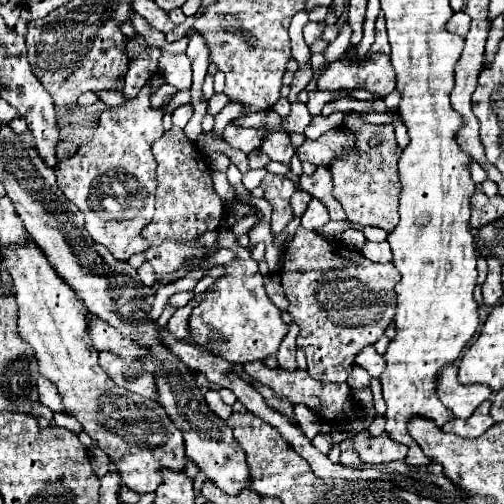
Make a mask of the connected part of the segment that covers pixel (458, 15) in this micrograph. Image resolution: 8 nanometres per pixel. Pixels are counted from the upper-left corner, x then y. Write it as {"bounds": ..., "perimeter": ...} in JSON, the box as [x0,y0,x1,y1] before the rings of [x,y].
{"bounds":[447,12,471,38],"perimeter":[[[455,12],[455,14],[451,16],[449,24],[447,24],[447,30],[453,32],[453,34],[459,34],[461,38],[465,38],[467,32],[469,32],[469,26],[471,26],[469,16],[467,16],[465,12]]]}

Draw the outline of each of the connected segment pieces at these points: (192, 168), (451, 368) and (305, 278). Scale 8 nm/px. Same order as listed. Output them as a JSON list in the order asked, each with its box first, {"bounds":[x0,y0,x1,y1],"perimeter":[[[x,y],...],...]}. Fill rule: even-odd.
[{"bounds":[143,128,223,244],"perimeter":[[[181,128],[167,130],[155,144],[153,154],[157,160],[157,192],[155,192],[155,218],[143,230],[143,238],[149,244],[161,244],[165,240],[187,242],[209,230],[217,230],[223,220],[223,202],[213,190],[211,172],[205,158],[195,150]]]},{"bounds":[437,362,493,418],"perimeter":[[[457,362],[449,364],[437,382],[439,400],[455,414],[455,418],[469,418],[477,406],[489,400],[493,390],[489,386],[463,386],[457,382]]]},{"bounds":[281,228,399,382],"perimeter":[[[297,228],[283,252],[281,286],[289,300],[287,312],[299,324],[297,348],[307,354],[307,372],[315,380],[347,382],[357,352],[373,346],[393,322],[397,282],[399,272],[391,262],[371,262],[341,242],[327,242],[313,230]]]}]

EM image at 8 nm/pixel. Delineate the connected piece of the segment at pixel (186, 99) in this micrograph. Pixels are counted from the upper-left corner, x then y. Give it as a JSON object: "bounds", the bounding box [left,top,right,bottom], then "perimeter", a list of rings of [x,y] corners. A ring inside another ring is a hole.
{"bounds":[167,90,191,112],"perimeter":[[[189,90],[177,92],[177,94],[173,96],[173,100],[171,100],[171,104],[167,106],[167,112],[173,112],[175,108],[179,108],[179,106],[183,106],[183,104],[189,104],[189,102],[191,102],[191,92],[189,92]]]}

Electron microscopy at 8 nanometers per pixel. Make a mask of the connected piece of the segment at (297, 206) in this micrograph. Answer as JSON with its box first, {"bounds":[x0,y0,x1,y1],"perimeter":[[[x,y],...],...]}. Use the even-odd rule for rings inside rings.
{"bounds":[291,190,311,216],"perimeter":[[[297,190],[293,196],[291,196],[291,208],[293,208],[293,214],[295,216],[303,216],[305,214],[305,208],[307,208],[311,196],[303,190]]]}

